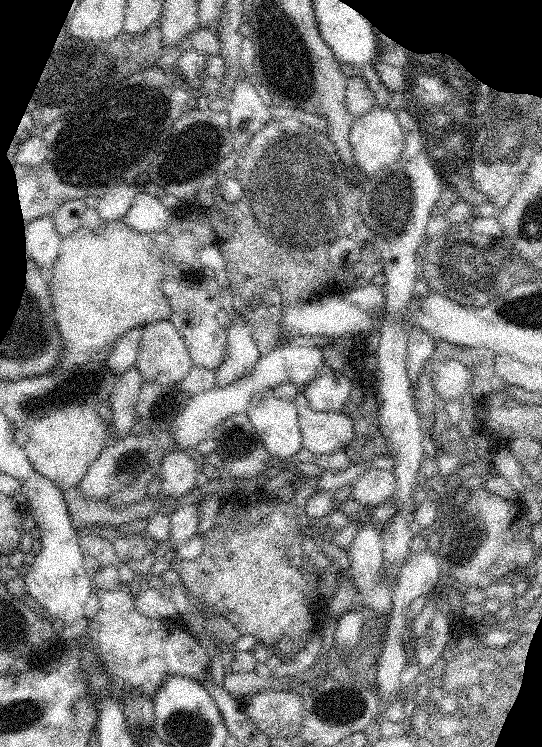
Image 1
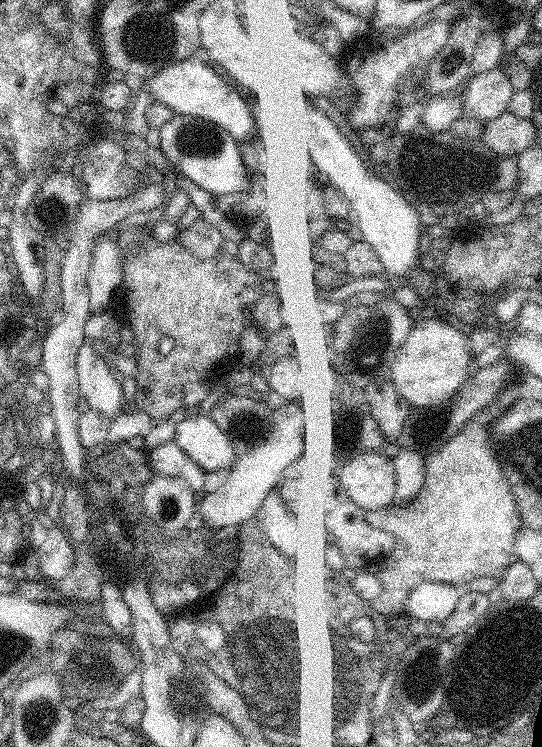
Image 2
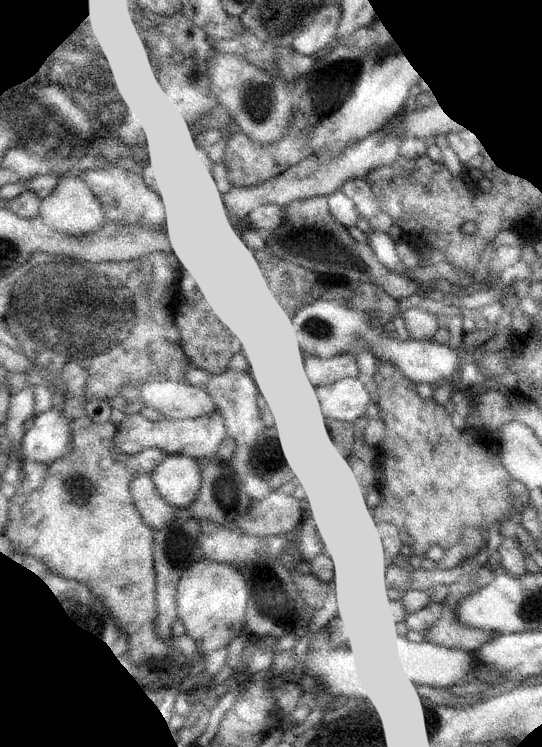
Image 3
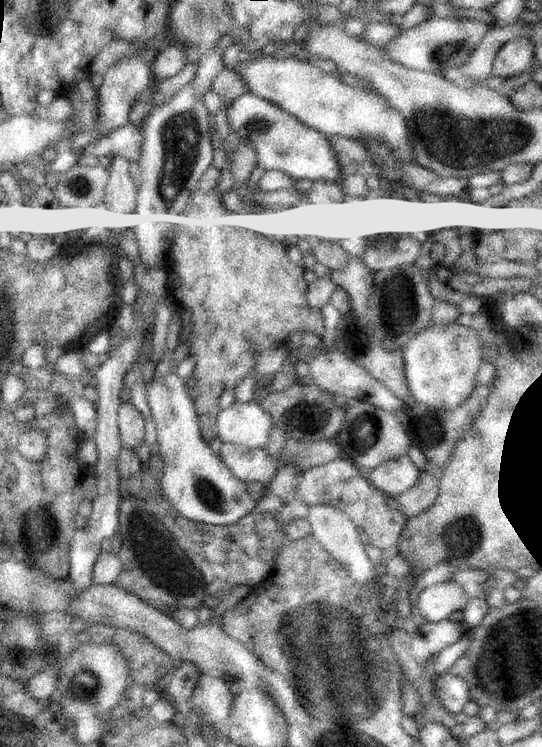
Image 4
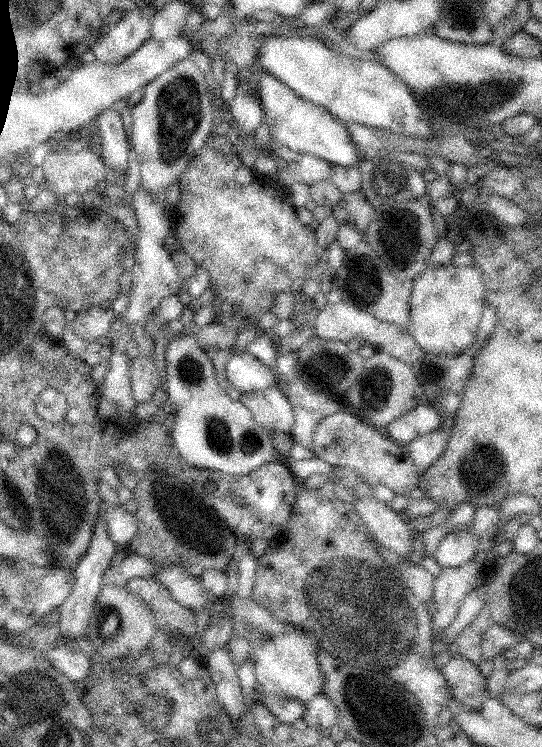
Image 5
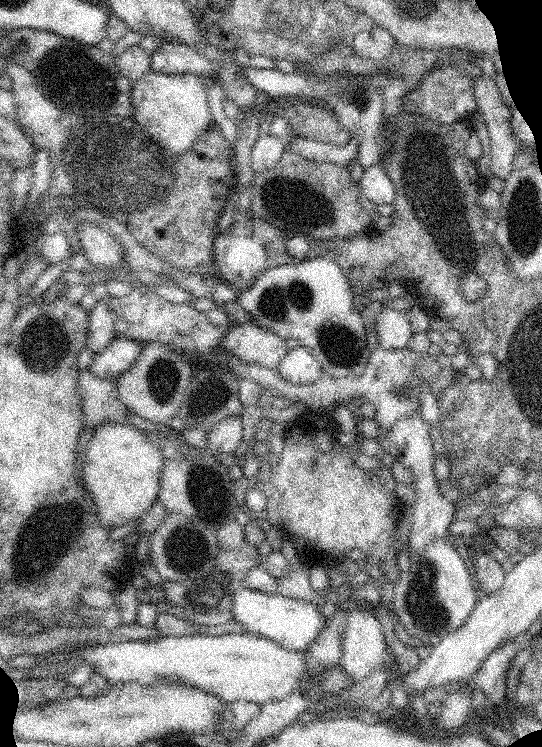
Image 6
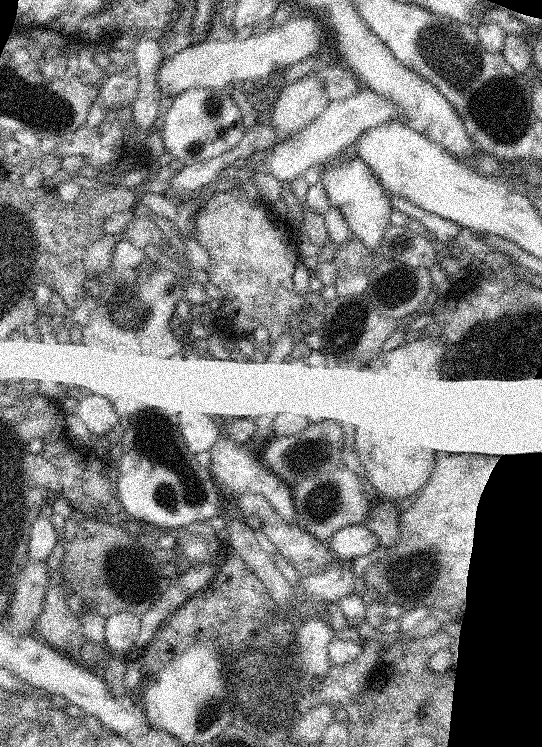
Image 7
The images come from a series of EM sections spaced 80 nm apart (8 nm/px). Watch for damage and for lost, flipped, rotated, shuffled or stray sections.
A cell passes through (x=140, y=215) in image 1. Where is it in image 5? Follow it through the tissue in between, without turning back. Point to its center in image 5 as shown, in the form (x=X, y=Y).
(x=459, y=549)

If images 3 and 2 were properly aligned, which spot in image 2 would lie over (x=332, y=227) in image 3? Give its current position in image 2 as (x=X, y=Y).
(x=81, y=561)

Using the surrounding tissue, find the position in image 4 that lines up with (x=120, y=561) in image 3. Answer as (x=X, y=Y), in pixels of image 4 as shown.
(x=485, y=462)

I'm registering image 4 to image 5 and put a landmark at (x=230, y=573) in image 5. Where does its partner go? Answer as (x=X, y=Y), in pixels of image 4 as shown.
(x=208, y=618)

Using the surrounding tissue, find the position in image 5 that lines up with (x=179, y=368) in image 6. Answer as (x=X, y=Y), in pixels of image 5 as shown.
(x=358, y=404)

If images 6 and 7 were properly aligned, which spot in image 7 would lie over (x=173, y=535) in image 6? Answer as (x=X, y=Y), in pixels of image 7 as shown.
(x=395, y=309)

